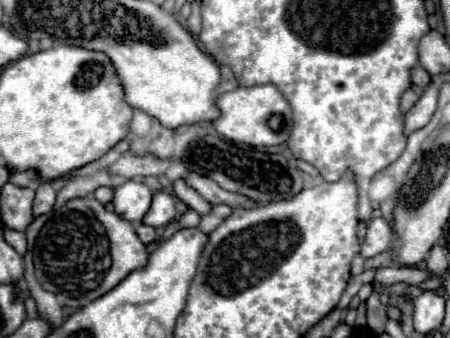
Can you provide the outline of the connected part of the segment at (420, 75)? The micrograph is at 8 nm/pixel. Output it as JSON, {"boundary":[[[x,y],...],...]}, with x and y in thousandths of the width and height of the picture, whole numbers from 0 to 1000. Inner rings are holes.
{"boundary":[[[922,195],[922,201],[913,207],[913,237],[918,237],[918,249],[944,260],[944,254],[958,243],[958,225],[953,225],[936,195]]]}

